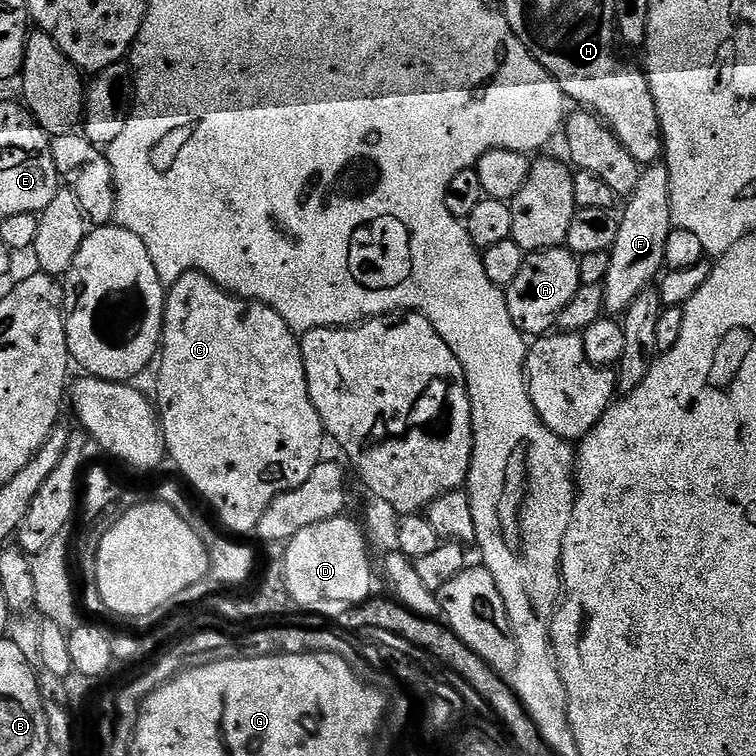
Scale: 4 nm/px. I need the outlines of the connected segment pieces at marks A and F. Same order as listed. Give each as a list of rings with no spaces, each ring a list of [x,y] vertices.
[[[567,247],[547,248],[525,255],[522,271],[506,290],[514,326],[528,338],[539,338],[551,333],[557,327],[562,310],[570,306],[570,298],[578,294],[580,286],[579,259]]]
[[[657,162],[647,165],[638,178],[638,190],[627,197],[624,216],[619,217],[618,242],[610,253],[610,274],[604,279],[604,310],[608,314],[622,314],[638,298],[649,291],[664,268],[666,241],[673,230],[672,205],[674,185],[670,182],[668,165]]]

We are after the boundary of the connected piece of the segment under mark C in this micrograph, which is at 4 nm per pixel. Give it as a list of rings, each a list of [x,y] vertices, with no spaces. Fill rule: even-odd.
[[[187,272],[182,274],[182,278],[178,278],[178,282],[174,282],[167,289],[164,297],[164,338],[158,353],[158,368],[159,364],[160,377],[156,380],[157,388],[154,400],[159,405],[158,419],[164,434],[167,459],[176,463],[177,470],[188,479],[189,486],[198,495],[208,499],[209,506],[216,511],[217,518],[225,524],[223,527],[229,533],[255,533],[258,518],[262,518],[266,506],[270,502],[274,502],[274,498],[278,494],[286,494],[290,490],[302,486],[302,482],[306,482],[306,478],[310,478],[310,474],[314,474],[314,466],[318,466],[325,455],[324,423],[318,410],[314,410],[314,402],[310,398],[310,390],[306,382],[306,366],[302,362],[302,350],[297,333],[293,332],[290,326],[286,326],[286,322],[282,322],[282,314],[270,310],[270,306],[231,296],[229,292],[218,287],[206,274]]]

